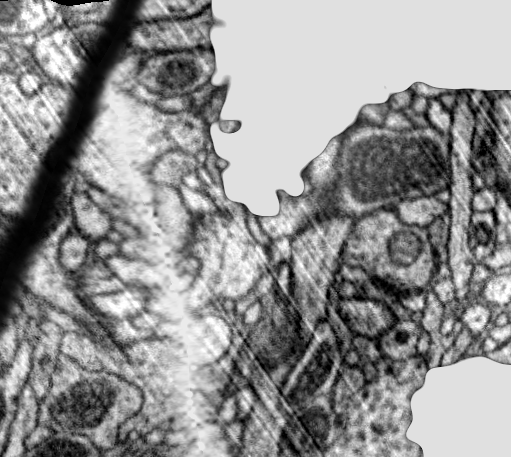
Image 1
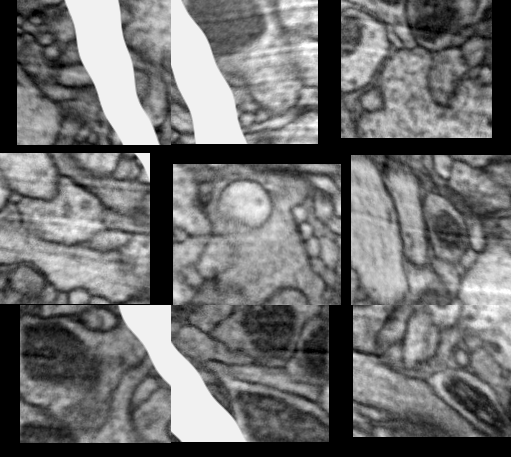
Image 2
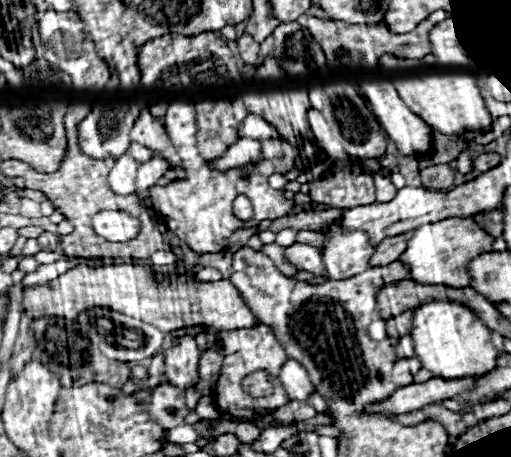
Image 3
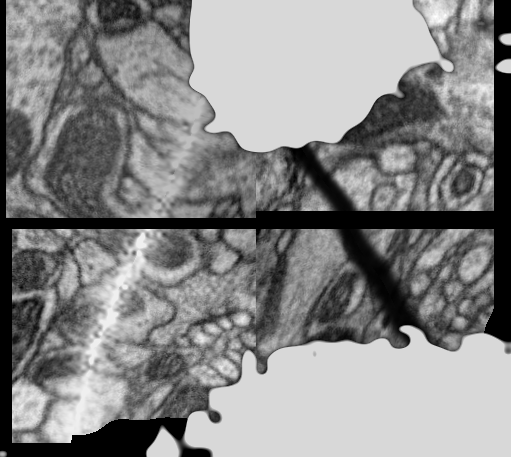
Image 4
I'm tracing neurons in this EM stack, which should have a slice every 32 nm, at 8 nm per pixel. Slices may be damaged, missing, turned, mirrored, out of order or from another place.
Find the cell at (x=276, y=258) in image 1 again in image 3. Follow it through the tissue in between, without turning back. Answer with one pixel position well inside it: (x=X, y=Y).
(x=223, y=262)

